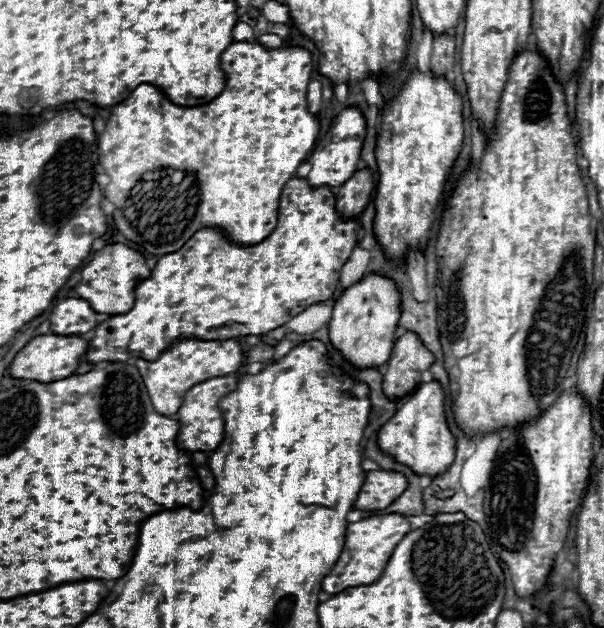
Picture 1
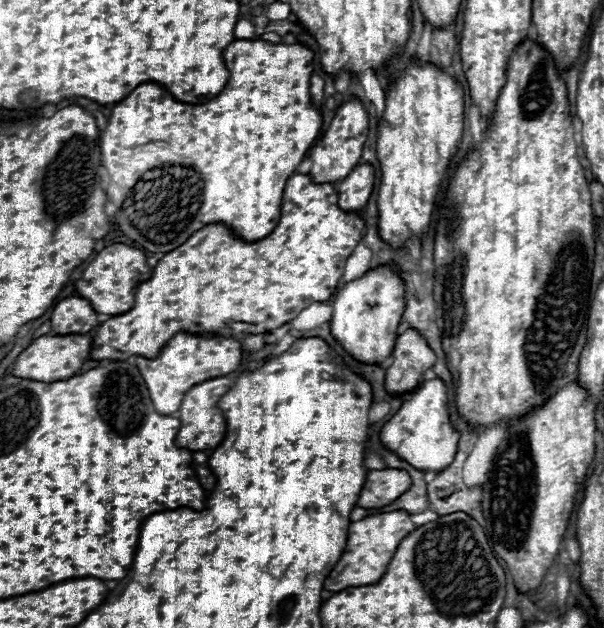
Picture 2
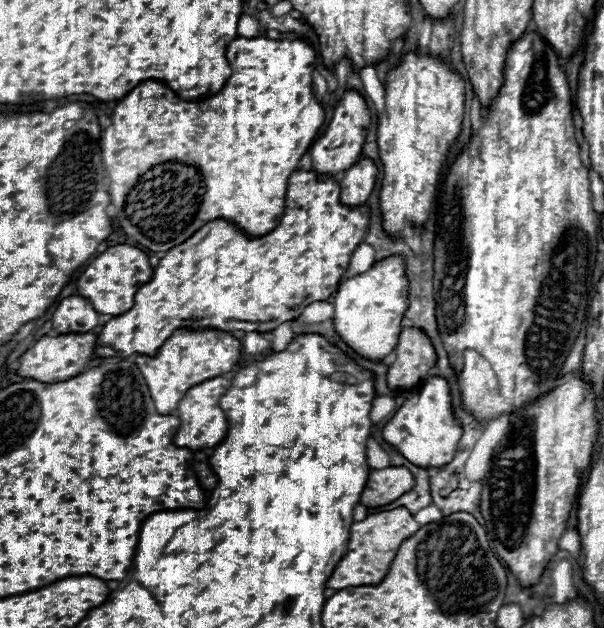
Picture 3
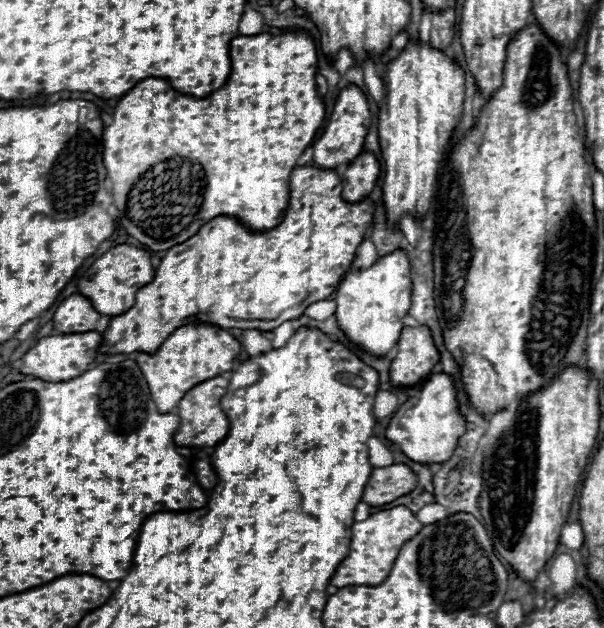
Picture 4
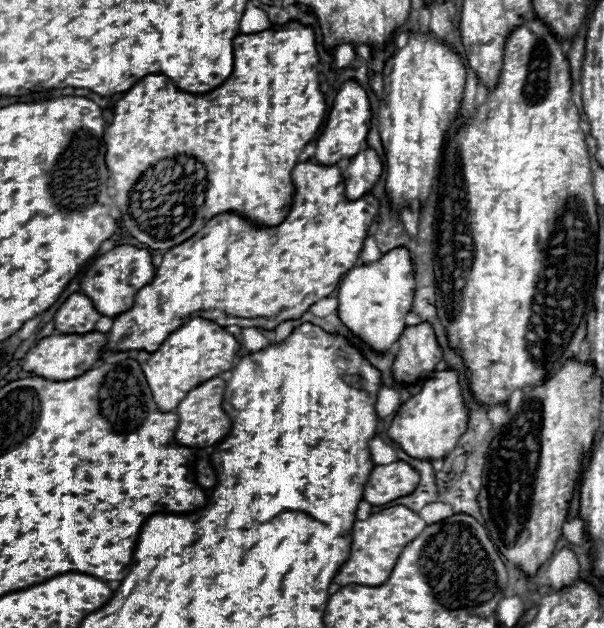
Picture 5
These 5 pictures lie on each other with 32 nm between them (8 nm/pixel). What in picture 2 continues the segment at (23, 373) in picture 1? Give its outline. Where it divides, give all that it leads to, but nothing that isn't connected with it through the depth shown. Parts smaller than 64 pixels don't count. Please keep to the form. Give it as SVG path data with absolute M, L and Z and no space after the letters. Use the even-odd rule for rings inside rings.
M66 334L66 336L40 336L34 340L16 360L14 376L30 378L38 382L56 382L76 376L82 364L90 358L92 336L90 334Z

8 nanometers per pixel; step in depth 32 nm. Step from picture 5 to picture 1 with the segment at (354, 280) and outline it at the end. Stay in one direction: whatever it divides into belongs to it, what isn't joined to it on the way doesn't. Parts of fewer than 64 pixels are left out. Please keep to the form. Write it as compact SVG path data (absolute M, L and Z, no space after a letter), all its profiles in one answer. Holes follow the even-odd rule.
M368 274L362 280L346 288L334 308L328 322L330 340L336 350L356 368L382 366L394 348L394 332L400 320L400 288L396 282L382 274Z

